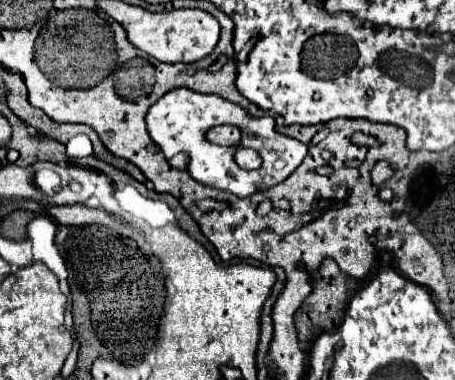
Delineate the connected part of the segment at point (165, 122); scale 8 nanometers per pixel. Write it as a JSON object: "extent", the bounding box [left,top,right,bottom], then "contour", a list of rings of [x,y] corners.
{"extent":[145,87,305,198],"contour":[[[185,87],[175,88],[167,94],[163,94],[151,106],[151,110],[145,116],[147,132],[153,138],[153,142],[161,148],[161,152],[165,154],[167,160],[171,156],[175,156],[177,152],[187,152],[191,156],[187,170],[189,170],[191,178],[201,182],[203,186],[225,190],[239,198],[247,198],[261,190],[271,188],[269,184],[273,184],[277,180],[283,182],[305,160],[305,158],[265,158],[263,166],[261,166],[261,156],[255,150],[239,150],[237,154],[233,154],[231,142],[235,144],[239,140],[239,130],[235,130],[235,126],[215,126],[213,130],[209,130],[209,134],[207,134],[209,142],[219,144],[219,146],[209,144],[205,140],[205,118],[195,118],[195,108],[189,106],[189,94],[183,94],[183,88]]]}

